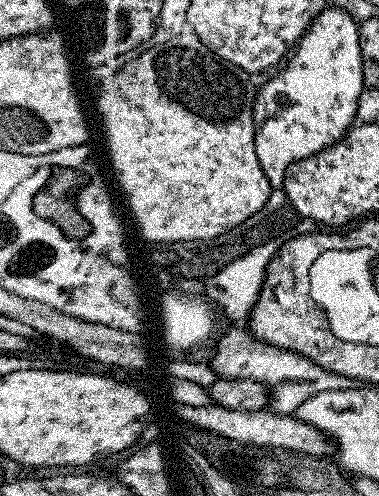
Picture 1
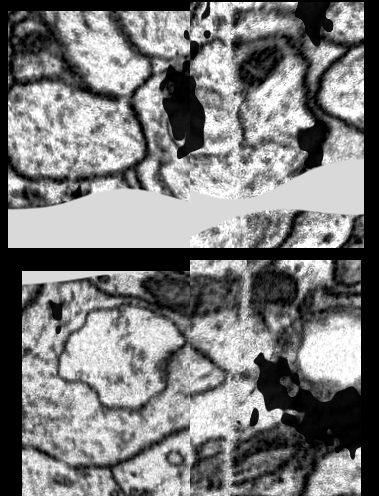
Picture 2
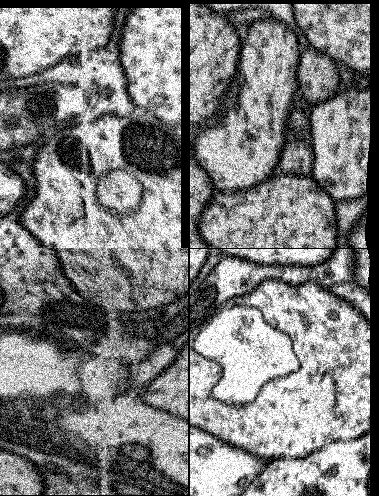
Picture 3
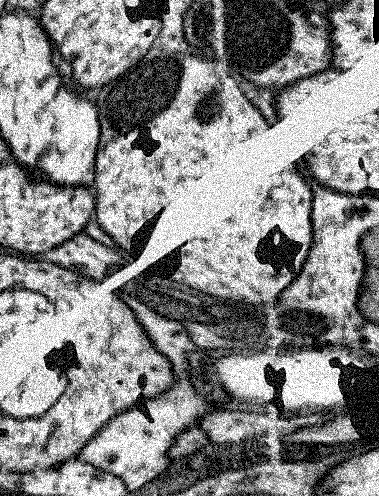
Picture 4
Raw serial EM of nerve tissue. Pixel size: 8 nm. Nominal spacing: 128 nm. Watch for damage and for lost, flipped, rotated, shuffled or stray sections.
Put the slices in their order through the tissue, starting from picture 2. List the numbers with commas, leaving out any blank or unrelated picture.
2, 3, 4, 1

